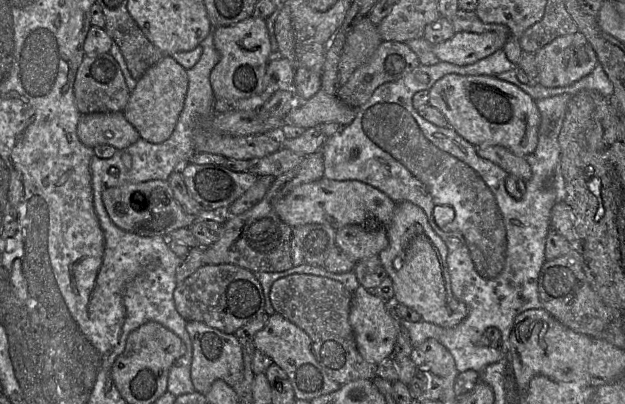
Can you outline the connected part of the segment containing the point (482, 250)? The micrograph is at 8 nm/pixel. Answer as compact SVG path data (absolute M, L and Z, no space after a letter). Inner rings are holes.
M502 49L474 64L465 66L442 61L431 66L420 65L405 77L376 88L371 97L356 108L355 119L344 126L340 132L328 137L319 151L324 163L323 178L360 181L378 189L396 204L405 201L415 204L425 212L432 229L445 242L448 249L446 263L451 289L454 296L466 305L466 318L451 328L440 327L423 320L410 322L402 318L398 319L414 348L427 339L437 340L453 356L458 372L475 370L479 373L487 365L505 358L507 341L515 317L526 310L542 307L538 296L538 277L546 261L545 242L550 230L551 208L564 198L564 180L559 170L560 148L557 137L567 103L572 95L565 93L538 99L533 87L524 83L520 85L520 89L536 101L541 122L537 147L533 153L525 156L532 176L526 182L525 194L518 200L506 191L507 172L498 165L479 157L477 148L450 126L435 126L423 119L413 107L412 98L419 91L429 91L436 81L448 74L496 77L500 73L515 68L517 66L508 60ZM490 327L495 327L501 332L501 348L477 345L476 342L481 341L485 331Z

